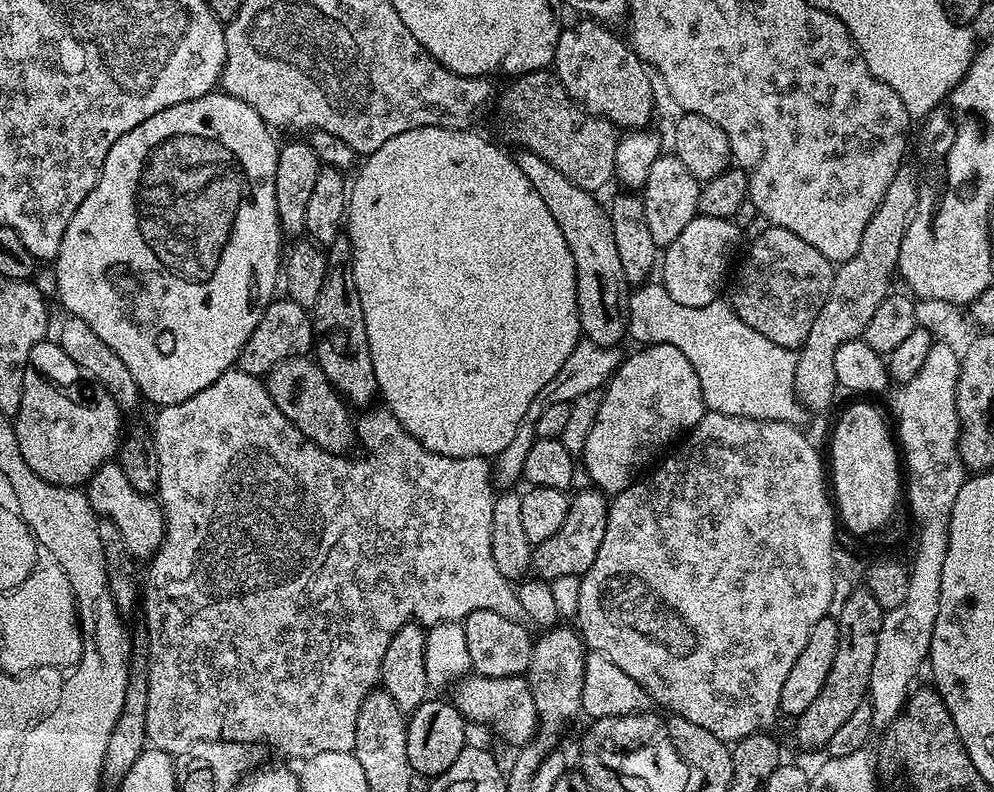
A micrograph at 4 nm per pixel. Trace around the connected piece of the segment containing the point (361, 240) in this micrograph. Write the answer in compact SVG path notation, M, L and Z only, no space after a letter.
M426 126L418 130L406 130L406 134L398 134L398 138L390 138L390 142L378 146L378 150L367 153L368 160L359 165L355 173L356 181L353 179L350 184L348 194L348 215L346 217L346 238L352 243L352 253L354 254L354 282L358 286L358 298L362 298L362 314L366 322L366 338L370 342L370 354L374 362L374 378L379 395L384 396L383 403L388 411L392 412L400 425L406 429L417 444L421 444L426 450L437 452L443 456L483 456L485 458L495 458L518 434L518 426L523 420L529 419L528 411L532 408L532 403L536 399L541 399L544 387L562 370L562 364L566 358L570 358L571 351L576 343L581 340L580 330L580 293L578 291L578 281L576 278L576 263L574 254L550 210L546 210L546 202L542 202L542 194L530 186L530 178L522 174L522 170L517 166L515 159L511 155L507 156L496 144L491 144L484 136L479 136L476 130L466 128L439 128L438 126Z

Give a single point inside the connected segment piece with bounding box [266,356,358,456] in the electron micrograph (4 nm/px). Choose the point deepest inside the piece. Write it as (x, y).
(298, 386)

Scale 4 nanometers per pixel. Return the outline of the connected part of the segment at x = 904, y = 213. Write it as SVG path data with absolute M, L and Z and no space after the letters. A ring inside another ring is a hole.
M902 166L898 174L894 174L894 182L886 189L886 194L874 210L874 218L866 222L866 231L862 233L862 242L858 245L858 254L854 258L843 261L832 273L830 298L818 310L818 318L814 318L814 326L810 326L810 334L806 334L804 347L799 349L796 370L796 397L809 413L824 412L832 404L838 393L836 375L834 374L834 356L838 346L844 342L858 340L863 337L866 326L870 326L870 318L874 318L874 310L889 296L892 276L897 275L898 254L902 246L902 238L916 213L916 203L920 193L918 172L909 166Z

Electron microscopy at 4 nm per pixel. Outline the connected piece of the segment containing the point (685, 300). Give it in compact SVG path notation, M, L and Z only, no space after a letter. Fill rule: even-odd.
M698 214L692 219L690 226L686 226L686 230L682 230L682 234L678 234L678 238L674 238L674 242L663 249L662 283L676 303L688 307L704 307L721 299L720 291L723 288L725 291L730 269L737 259L736 247L740 244L739 230L741 231L732 220Z

